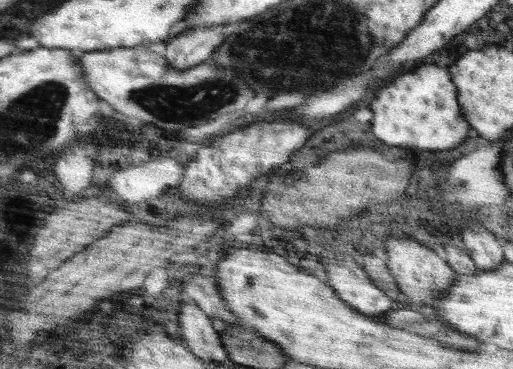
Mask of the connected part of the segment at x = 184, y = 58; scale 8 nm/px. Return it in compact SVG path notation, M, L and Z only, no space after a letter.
M221 24L215 27L193 28L185 31L167 42L164 60L174 70L190 70L205 62L211 52L219 46L221 34L227 29L229 24Z

